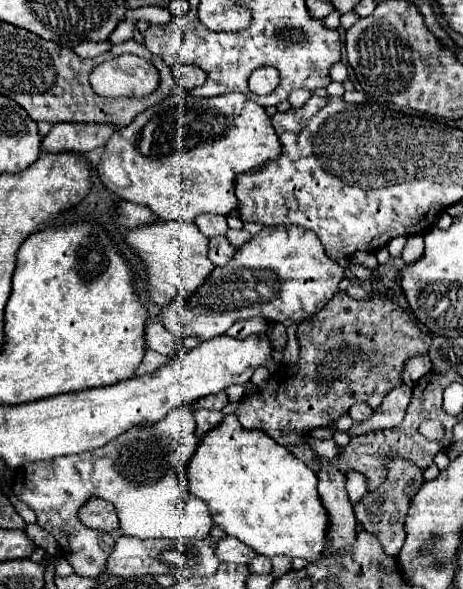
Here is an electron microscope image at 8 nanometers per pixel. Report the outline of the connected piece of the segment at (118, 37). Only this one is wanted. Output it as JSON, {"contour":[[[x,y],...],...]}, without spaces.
{"contour":[[[130,20],[128,22],[120,22],[118,28],[110,35],[110,42],[112,44],[118,44],[118,42],[128,40],[132,36],[132,30],[134,30],[134,22],[130,22]]]}

